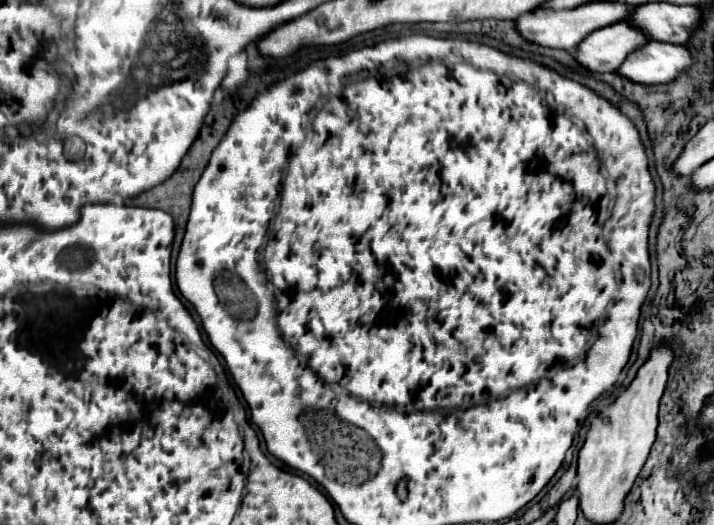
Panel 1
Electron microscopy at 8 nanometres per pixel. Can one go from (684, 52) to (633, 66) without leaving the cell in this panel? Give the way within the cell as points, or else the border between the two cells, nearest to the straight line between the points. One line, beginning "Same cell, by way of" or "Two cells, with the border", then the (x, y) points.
Same cell, by way of (658, 62)

